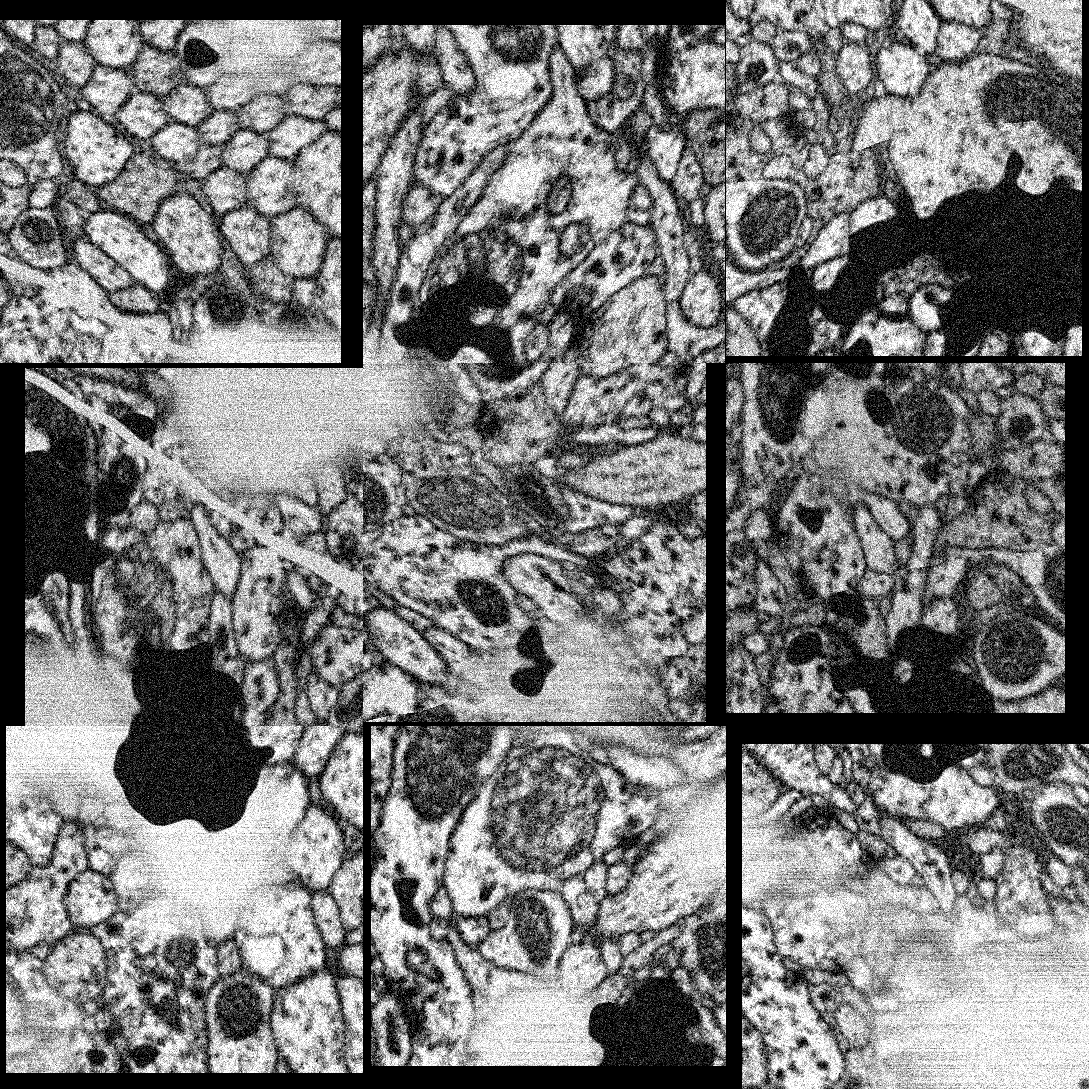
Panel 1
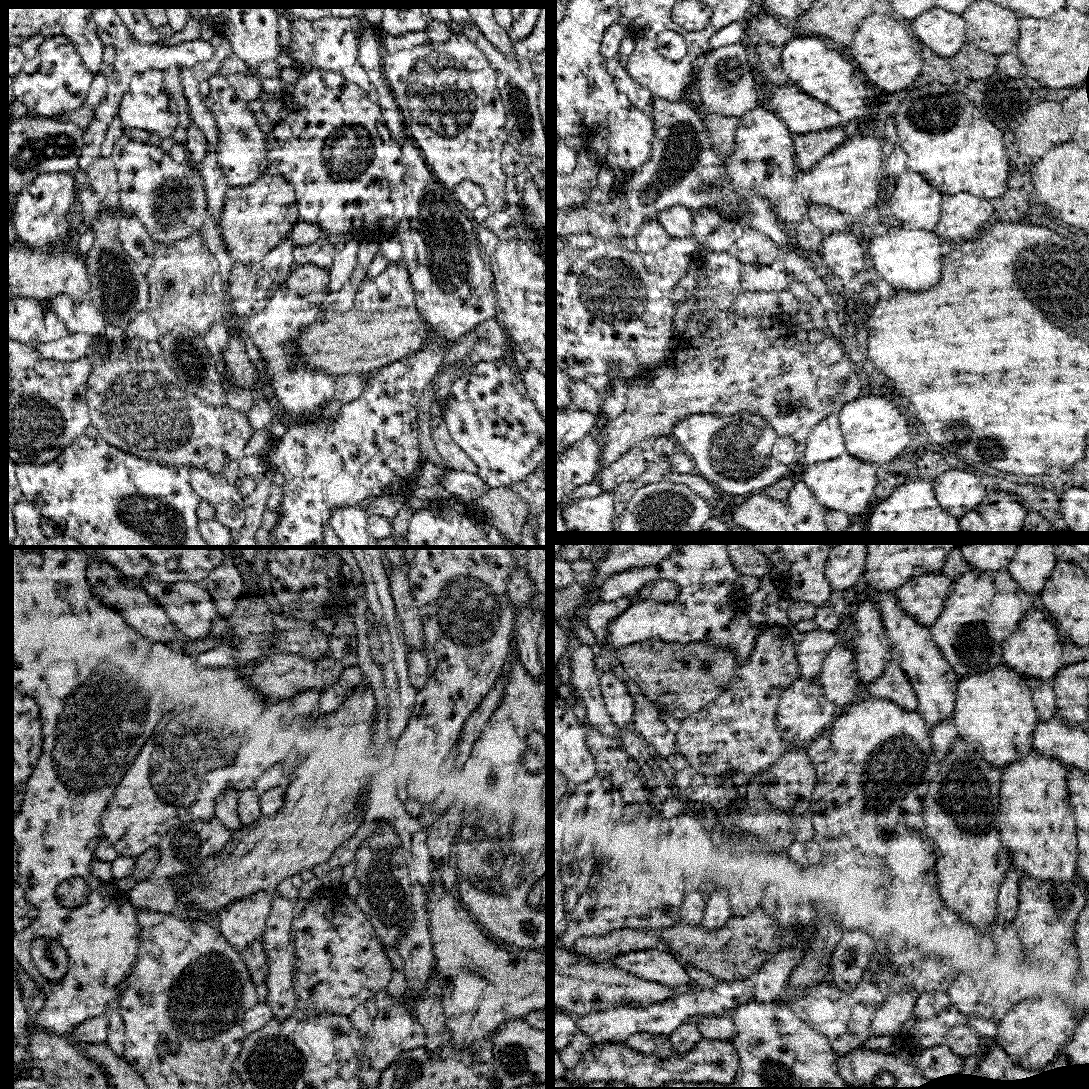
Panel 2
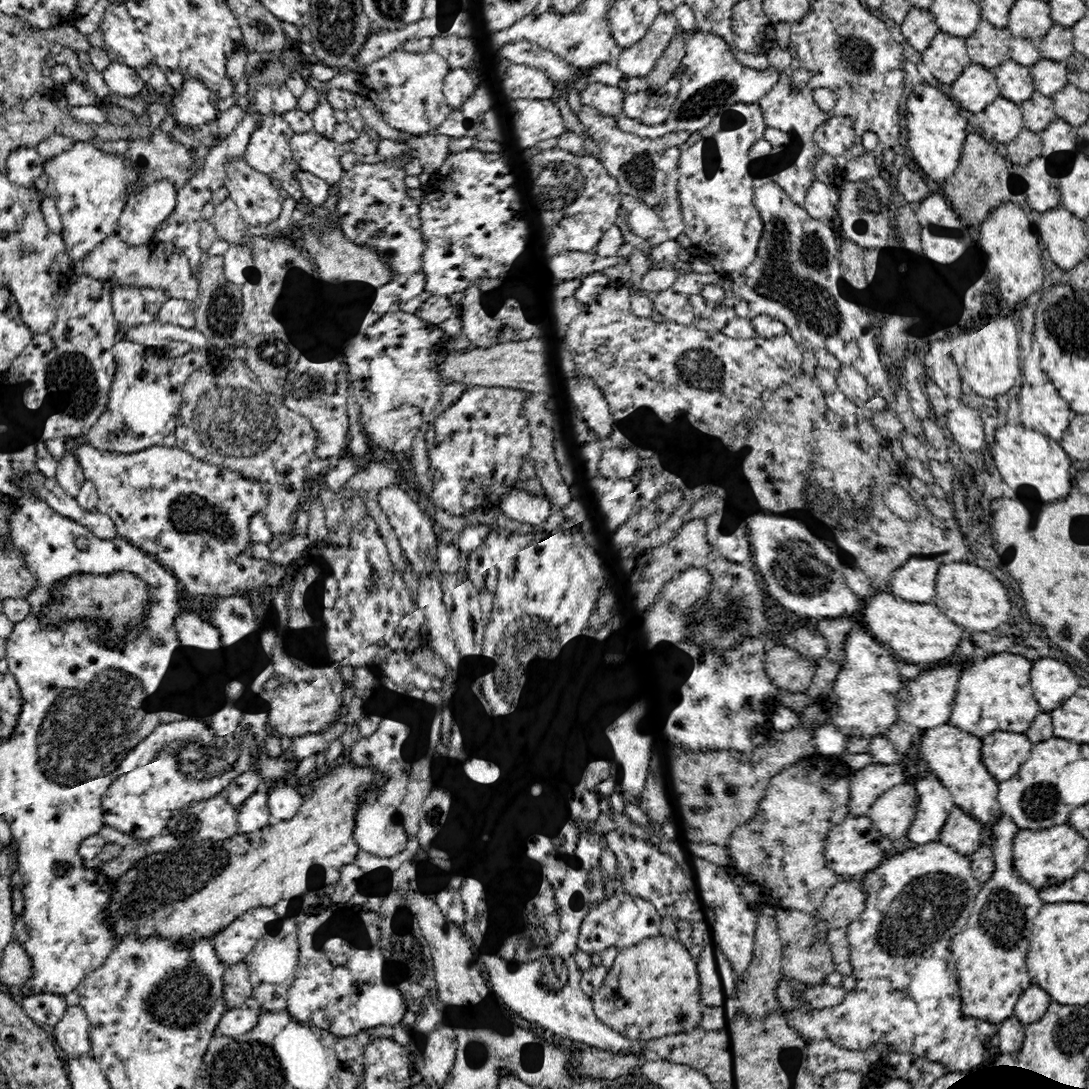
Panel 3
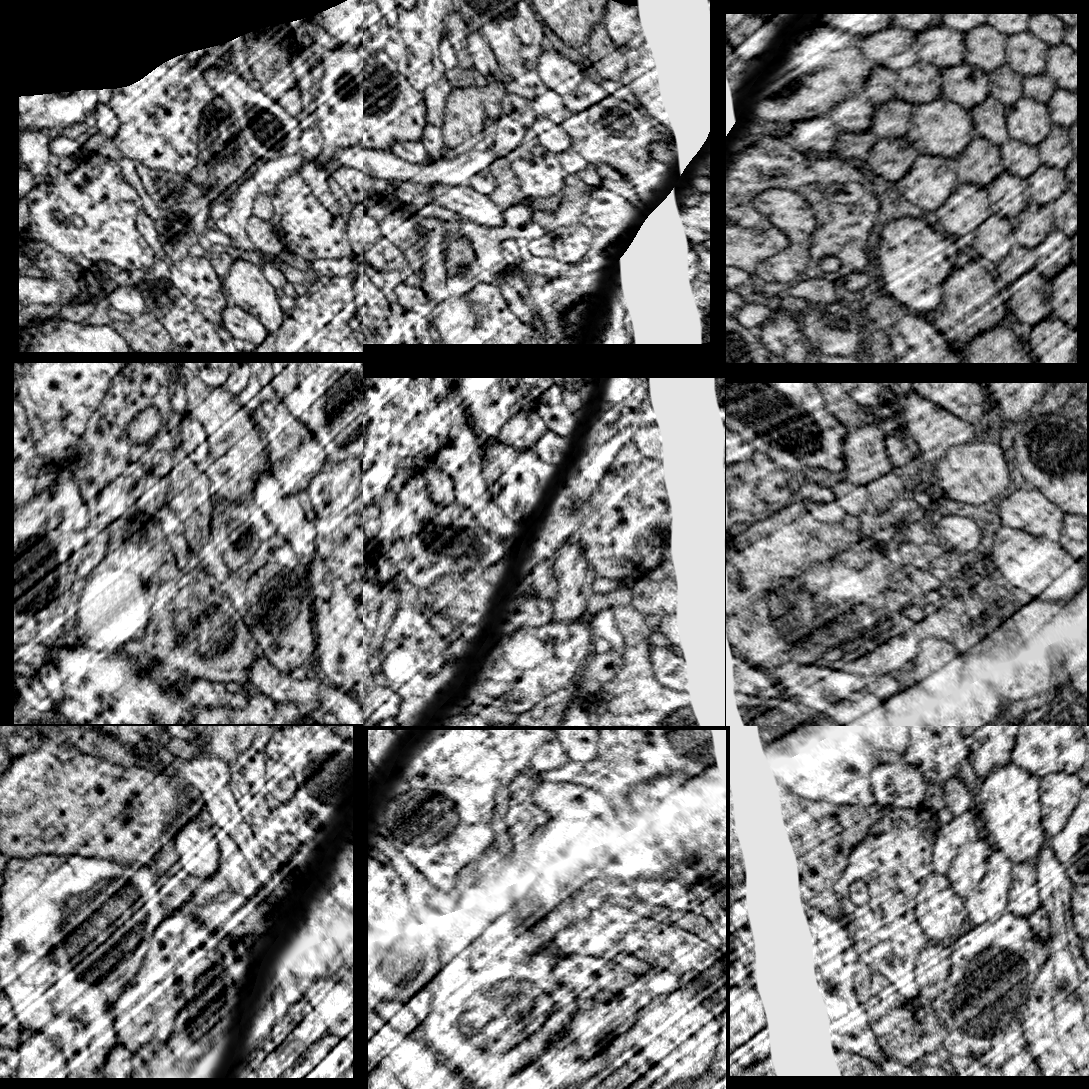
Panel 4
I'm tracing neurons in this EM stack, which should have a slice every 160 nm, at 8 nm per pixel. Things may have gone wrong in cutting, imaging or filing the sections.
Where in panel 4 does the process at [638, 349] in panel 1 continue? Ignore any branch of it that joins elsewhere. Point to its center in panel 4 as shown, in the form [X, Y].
[677, 1037]

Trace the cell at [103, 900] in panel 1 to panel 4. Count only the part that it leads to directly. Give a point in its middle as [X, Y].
[941, 912]

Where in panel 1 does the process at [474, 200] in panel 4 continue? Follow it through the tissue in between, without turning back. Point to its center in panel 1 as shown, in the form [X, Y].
[224, 566]

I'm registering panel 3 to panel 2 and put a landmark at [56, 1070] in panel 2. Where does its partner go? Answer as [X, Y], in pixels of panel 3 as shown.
[13, 1040]

